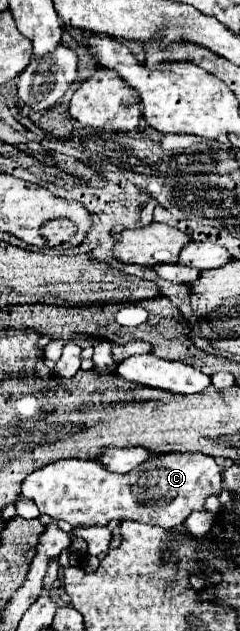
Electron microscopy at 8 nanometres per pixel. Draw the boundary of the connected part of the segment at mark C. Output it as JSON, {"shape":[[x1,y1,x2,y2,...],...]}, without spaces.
{"shape":[[163,454,155,456,133,472,109,472,97,460,59,460,31,472,23,480,21,496,33,500,51,518,79,526,107,526,111,520,135,520,171,530,193,512,203,510,209,496,221,492,221,468,205,454]]}

